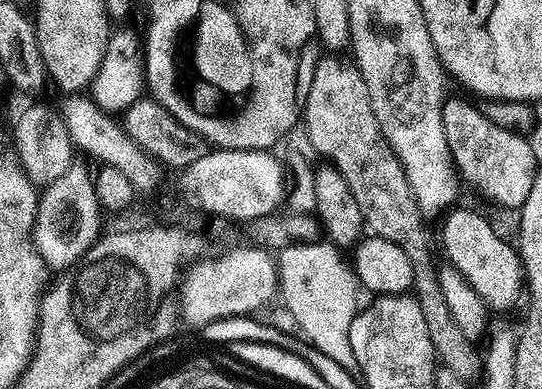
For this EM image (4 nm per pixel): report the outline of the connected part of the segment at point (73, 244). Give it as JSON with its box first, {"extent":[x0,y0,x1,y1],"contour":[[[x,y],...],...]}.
{"extent":[33,179,99,271],"contour":[[[62,179],[43,189],[37,202],[37,218],[33,221],[33,244],[50,270],[64,271],[74,265],[93,246],[99,236],[99,206],[92,180]]]}

